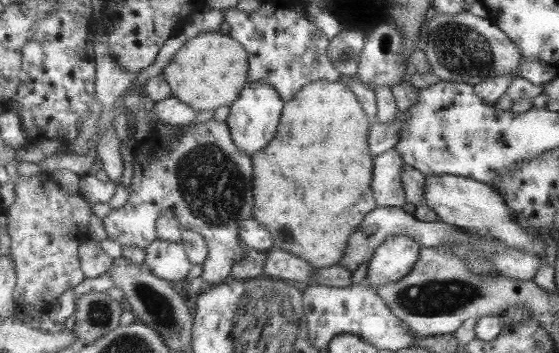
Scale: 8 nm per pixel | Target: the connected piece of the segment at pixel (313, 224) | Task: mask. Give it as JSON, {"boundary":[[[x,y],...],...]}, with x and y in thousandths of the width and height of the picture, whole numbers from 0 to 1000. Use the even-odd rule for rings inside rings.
{"boundary":[[[608,227],[603,232],[564,229],[546,241],[526,272],[524,283],[512,292],[501,357],[503,363],[499,363],[488,408],[481,408],[481,419],[474,419],[474,431],[460,431],[460,442],[451,442],[451,450],[456,453],[456,567],[460,567],[456,595],[453,595],[453,601],[460,601],[460,612],[453,612],[453,620],[463,623],[467,635],[474,635],[481,646],[481,657],[485,657],[485,669],[488,669],[488,680],[499,703],[546,734],[564,759],[572,762],[606,748],[608,737],[615,731],[626,669],[639,657],[640,646],[635,646],[635,640],[644,643],[653,615],[676,586],[665,530],[669,501],[667,442],[664,442],[664,425],[660,425],[660,374],[665,348],[658,337],[658,320],[653,317],[651,297],[646,295],[637,263],[621,238],[610,238]]]}

